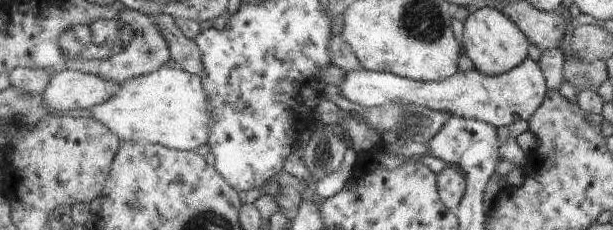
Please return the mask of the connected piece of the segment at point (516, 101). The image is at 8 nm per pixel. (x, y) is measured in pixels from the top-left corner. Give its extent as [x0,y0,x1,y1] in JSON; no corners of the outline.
[337,58,547,129]

